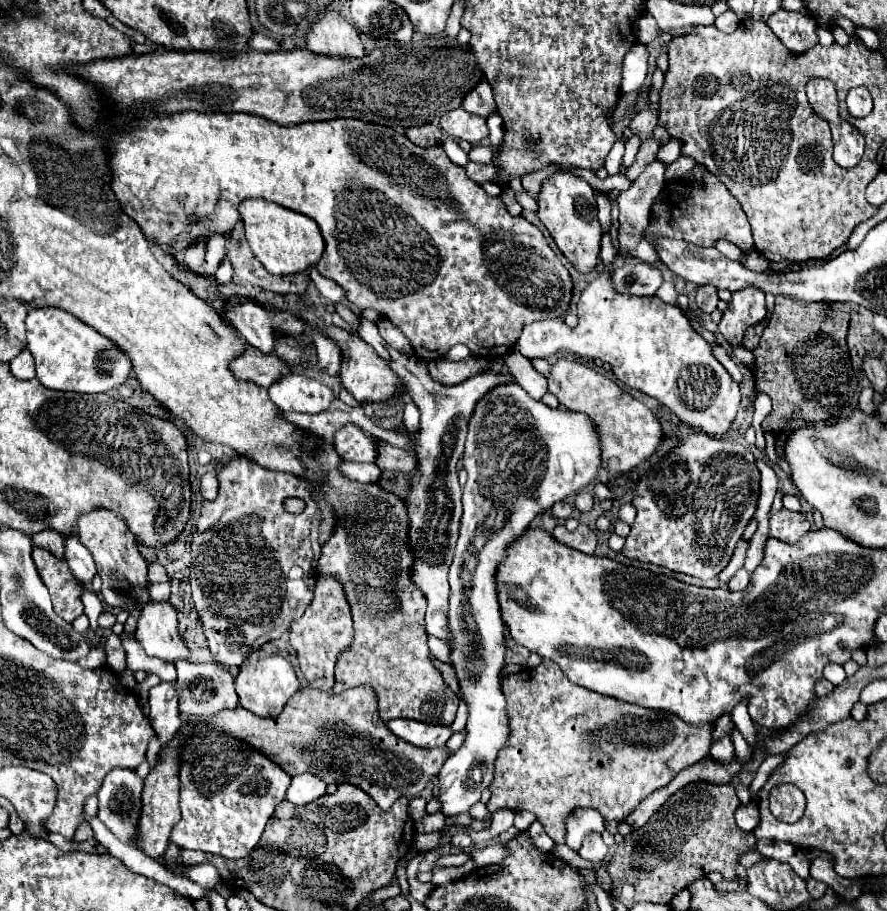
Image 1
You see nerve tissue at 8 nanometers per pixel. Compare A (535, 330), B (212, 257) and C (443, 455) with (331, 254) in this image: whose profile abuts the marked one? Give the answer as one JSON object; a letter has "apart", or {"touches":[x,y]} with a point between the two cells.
{"A":{"touches":[533,322]},"B":{"touches":[217,232]},"C":{"touches":[419,358]}}

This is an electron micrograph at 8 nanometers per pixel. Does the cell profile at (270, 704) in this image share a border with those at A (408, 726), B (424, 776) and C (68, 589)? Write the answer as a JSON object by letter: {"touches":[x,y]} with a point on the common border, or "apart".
{"A":"apart","B":{"touches":[269,716]},"C":"apart"}

